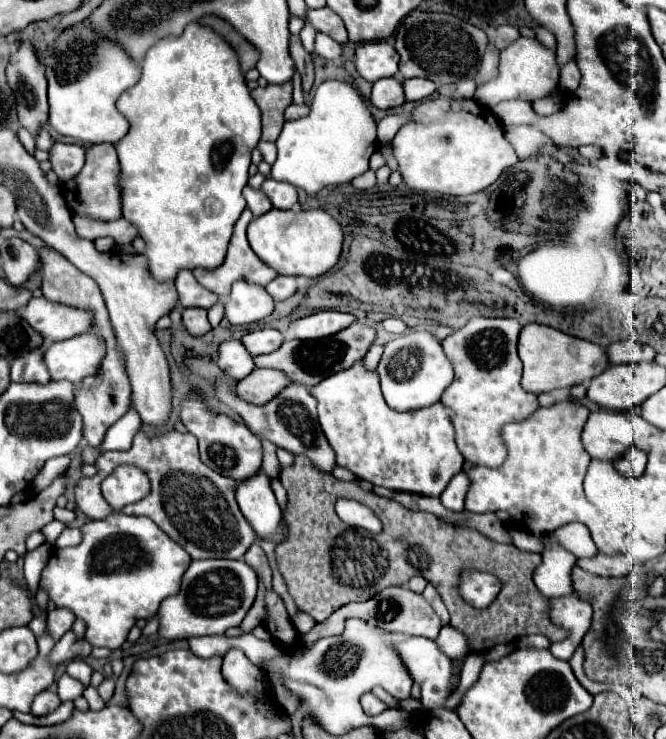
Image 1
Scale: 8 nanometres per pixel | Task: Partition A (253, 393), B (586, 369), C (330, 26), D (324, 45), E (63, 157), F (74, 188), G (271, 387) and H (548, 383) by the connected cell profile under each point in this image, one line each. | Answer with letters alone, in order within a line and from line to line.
A G
B H
C
D
E
F

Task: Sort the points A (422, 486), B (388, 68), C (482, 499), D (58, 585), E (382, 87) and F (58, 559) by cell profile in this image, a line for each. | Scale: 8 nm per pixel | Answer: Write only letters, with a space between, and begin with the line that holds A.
A
B
C
D F
E

